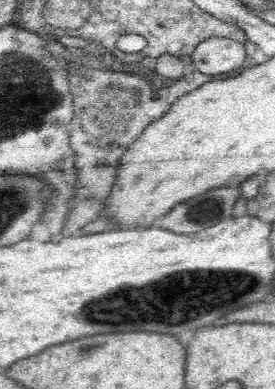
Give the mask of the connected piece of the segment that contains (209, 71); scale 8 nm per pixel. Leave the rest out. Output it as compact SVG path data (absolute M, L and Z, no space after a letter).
M208 38L194 48L191 54L192 67L191 69L206 75L218 76L218 74L233 75L242 70L245 63L250 63L244 49L244 43L238 42L236 39L230 38Z

